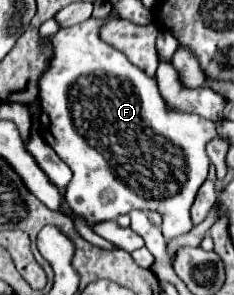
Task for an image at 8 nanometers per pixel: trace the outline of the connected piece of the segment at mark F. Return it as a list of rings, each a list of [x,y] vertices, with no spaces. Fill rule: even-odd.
[[[90,17],[52,37],[54,59],[42,77],[42,117],[38,131],[72,171],[64,197],[80,219],[88,225],[96,225],[134,209],[150,209],[162,215],[164,237],[174,239],[192,229],[190,207],[198,187],[208,177],[210,159],[206,155],[206,143],[216,137],[216,123],[198,115],[168,111],[158,95],[156,79],[148,77],[142,69],[134,67],[124,53],[102,41],[98,35],[98,21],[100,19]]]

